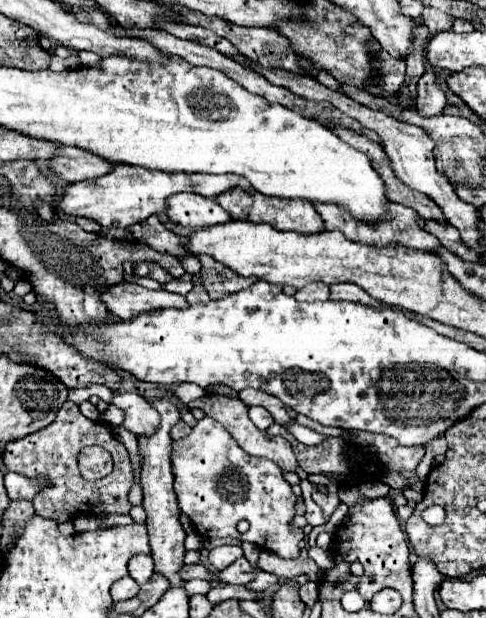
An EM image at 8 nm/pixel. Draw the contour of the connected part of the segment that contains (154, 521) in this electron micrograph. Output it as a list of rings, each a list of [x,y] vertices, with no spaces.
[[[153,398],[147,400],[161,416],[159,426],[151,436],[139,436],[139,454],[143,458],[141,462],[141,488],[143,488],[143,508],[147,512],[147,530],[149,530],[149,542],[151,542],[151,556],[155,560],[155,570],[161,572],[163,576],[169,578],[171,586],[183,586],[183,580],[179,578],[179,568],[183,566],[183,540],[185,532],[179,524],[179,506],[177,506],[177,496],[173,492],[173,472],[171,472],[171,436],[169,430],[173,424],[181,420],[179,408],[169,400],[169,398]]]

